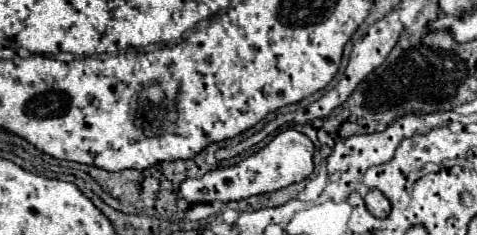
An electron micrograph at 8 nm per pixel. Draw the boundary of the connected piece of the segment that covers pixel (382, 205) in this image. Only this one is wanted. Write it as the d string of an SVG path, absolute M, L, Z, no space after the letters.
M371 189L371 193L365 195L365 203L367 203L367 209L379 219L385 219L391 213L389 199L383 197L383 193L379 193L377 189Z

